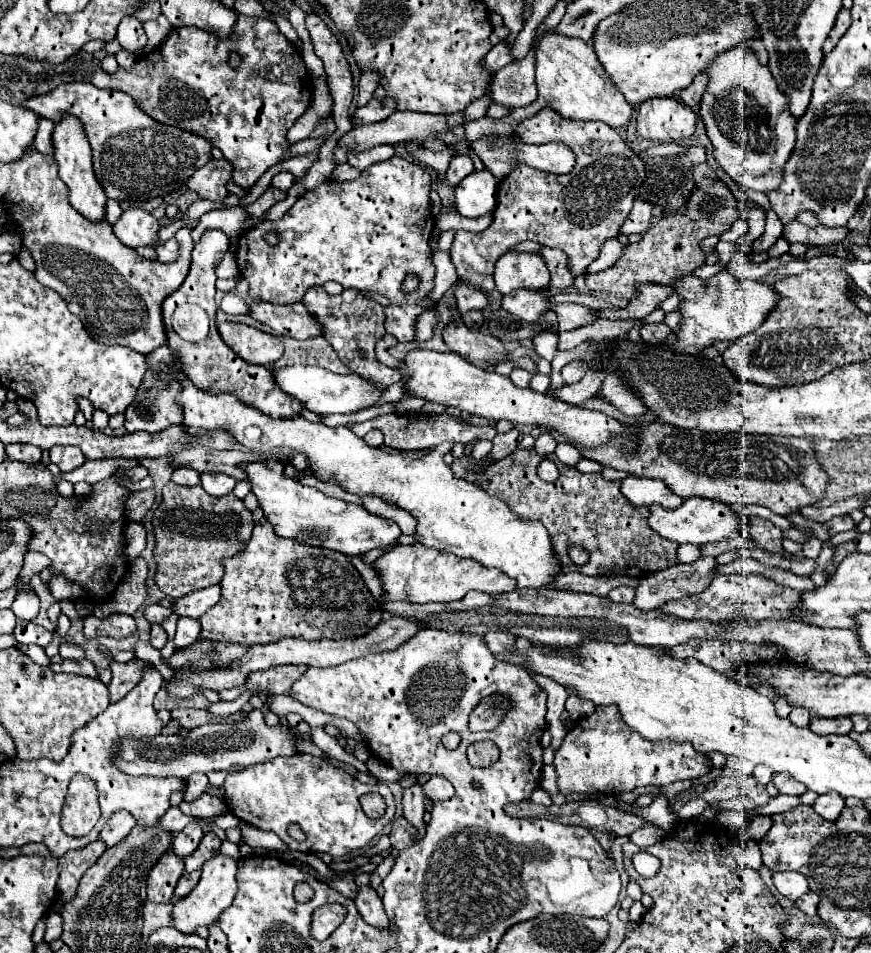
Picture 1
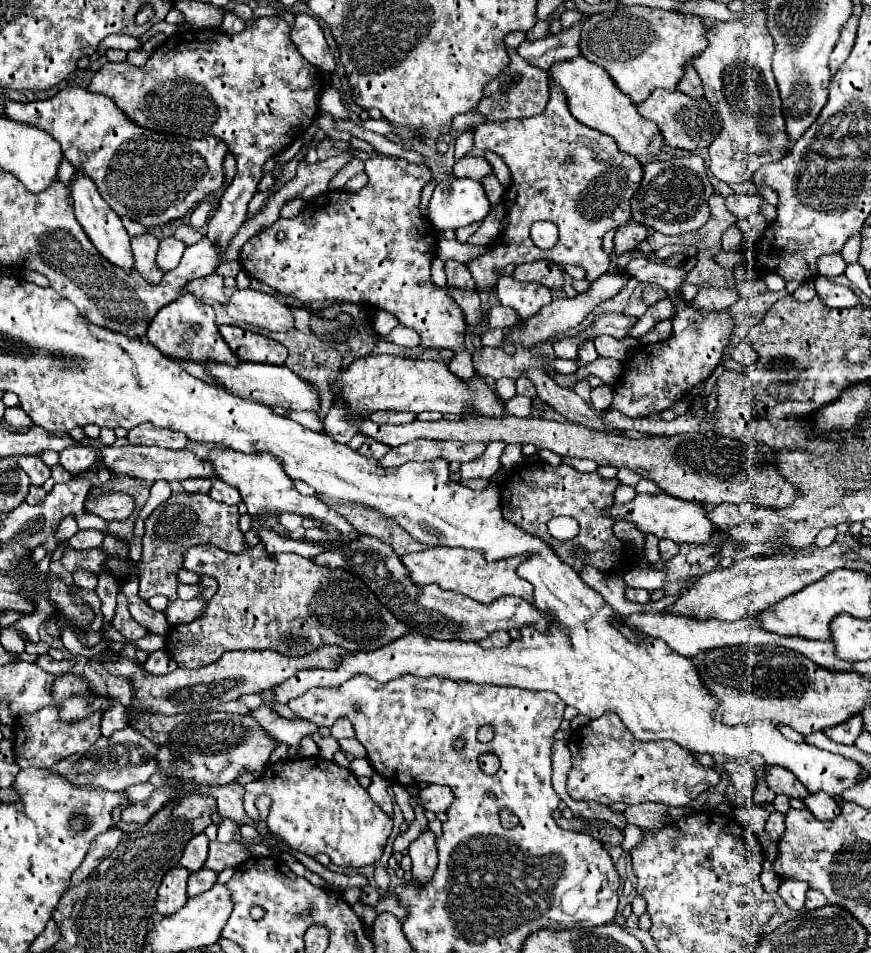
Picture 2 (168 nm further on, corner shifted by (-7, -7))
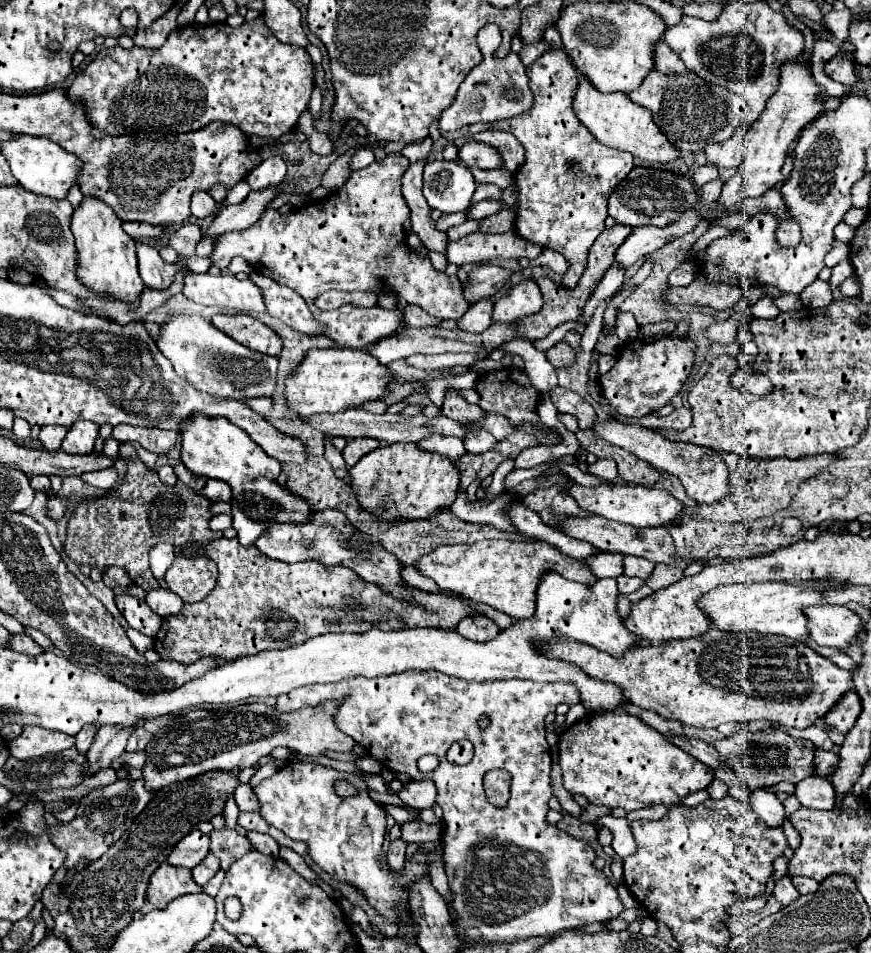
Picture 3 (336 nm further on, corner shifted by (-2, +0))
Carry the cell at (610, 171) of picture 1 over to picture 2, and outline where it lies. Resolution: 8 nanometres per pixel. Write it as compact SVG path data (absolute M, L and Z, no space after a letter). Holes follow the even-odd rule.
M550 82L550 100L546 110L540 116L532 118L522 118L522 120L510 120L510 122L486 122L480 124L474 130L474 146L478 150L492 150L504 158L512 172L512 184L504 192L504 206L508 212L508 228L504 234L490 244L490 250L472 260L468 264L468 270L478 286L478 290L492 290L494 284L498 282L500 274L498 268L504 268L508 264L526 264L534 262L538 258L546 260L556 260L556 262L572 262L578 264L586 270L586 280L594 282L598 276L602 276L610 268L610 256L602 248L602 238L608 230L622 226L624 222L630 220L630 198L640 186L642 180L642 164L630 156L618 150L614 138L600 134L592 128L586 128L580 124L568 110L566 106L566 96L554 82ZM536 220L550 220L558 228L558 242L550 250L540 250L534 246L530 240L530 226Z

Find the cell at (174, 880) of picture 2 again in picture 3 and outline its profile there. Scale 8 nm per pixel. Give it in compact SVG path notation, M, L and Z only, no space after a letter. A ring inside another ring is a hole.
M161 863L161 867L149 879L147 899L157 909L161 909L161 907L167 907L175 897L181 897L187 893L197 893L197 891L201 891L201 887L197 887L197 883L193 883L189 869Z

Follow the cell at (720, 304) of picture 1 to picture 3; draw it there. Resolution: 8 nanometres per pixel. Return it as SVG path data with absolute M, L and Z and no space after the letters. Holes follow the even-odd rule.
M661 337L653 341L627 343L617 357L617 363L599 377L603 397L607 403L625 417L643 417L651 411L661 409L671 403L671 399L681 391L695 365L697 345L689 337Z

